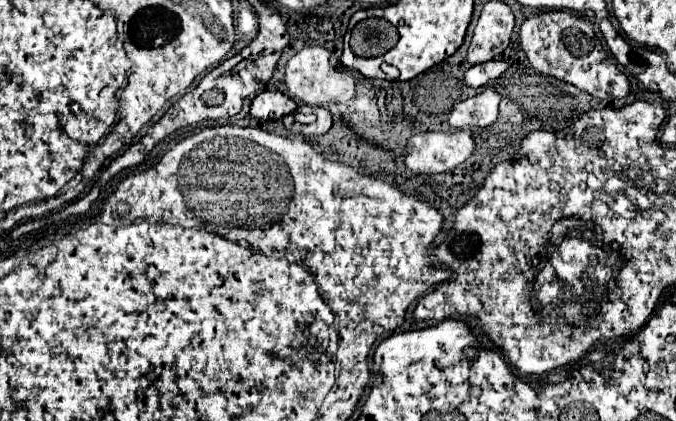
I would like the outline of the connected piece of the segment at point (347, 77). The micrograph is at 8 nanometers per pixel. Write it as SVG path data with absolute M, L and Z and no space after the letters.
M307 46L301 52L297 52L285 66L285 78L283 84L287 86L287 94L299 102L309 106L327 106L337 102L347 102L355 96L355 80L349 72L333 68L329 62L329 50L321 46Z

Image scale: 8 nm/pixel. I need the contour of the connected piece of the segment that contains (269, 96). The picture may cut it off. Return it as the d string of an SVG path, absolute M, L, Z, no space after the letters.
M267 90L267 92L261 92L259 96L253 98L249 114L257 120L267 122L267 120L279 120L281 116L291 114L295 108L297 108L297 104L289 96L285 96L281 92Z

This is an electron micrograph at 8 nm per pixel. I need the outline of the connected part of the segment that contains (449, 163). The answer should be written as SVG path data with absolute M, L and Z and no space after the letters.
M469 130L415 134L407 142L405 166L411 172L421 174L447 172L465 162L471 156L473 146Z

